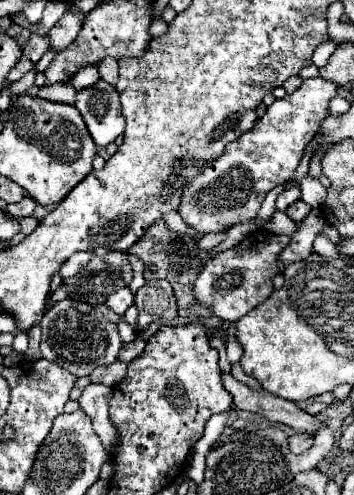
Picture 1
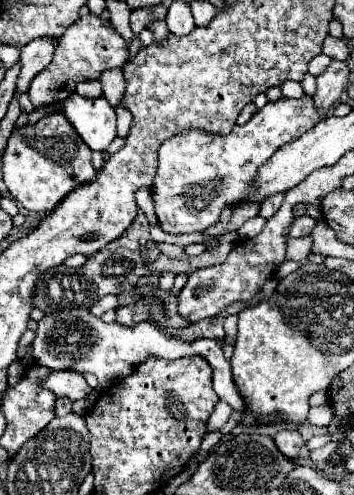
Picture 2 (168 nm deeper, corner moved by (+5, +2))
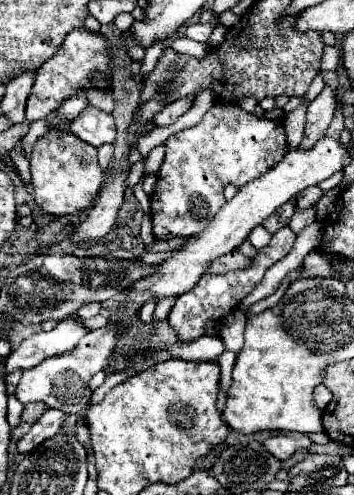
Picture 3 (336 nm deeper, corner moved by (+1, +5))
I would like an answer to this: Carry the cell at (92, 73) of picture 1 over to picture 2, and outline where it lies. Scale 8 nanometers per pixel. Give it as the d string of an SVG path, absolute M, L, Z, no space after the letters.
M94 80L94 82L80 82L80 84L76 86L76 92L78 92L80 96L94 98L94 96L100 96L100 94L102 94L102 86L100 86L98 80Z

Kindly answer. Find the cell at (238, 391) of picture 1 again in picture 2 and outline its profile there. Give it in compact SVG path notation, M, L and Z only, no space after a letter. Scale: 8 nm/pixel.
M64 308L46 314L36 330L36 340L32 342L32 354L36 364L46 366L50 370L74 370L74 372L92 372L98 378L98 386L106 388L114 380L126 378L130 374L130 368L134 364L140 364L146 360L146 354L174 360L190 354L200 354L208 360L208 364L214 370L212 382L216 388L216 394L222 402L232 406L236 412L246 412L246 402L242 402L242 394L238 394L238 388L234 386L232 368L230 362L224 358L222 348L216 340L200 338L196 342L182 342L178 338L172 338L164 332L160 332L150 322L140 322L134 328L126 328L118 322L106 324L100 318L96 318L88 308Z

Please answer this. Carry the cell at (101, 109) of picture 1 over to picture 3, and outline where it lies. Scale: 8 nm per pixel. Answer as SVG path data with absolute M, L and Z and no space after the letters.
M96 107L84 109L82 115L72 123L70 131L78 139L94 147L102 147L104 143L114 143L114 137L116 137L116 125L114 125L112 115Z

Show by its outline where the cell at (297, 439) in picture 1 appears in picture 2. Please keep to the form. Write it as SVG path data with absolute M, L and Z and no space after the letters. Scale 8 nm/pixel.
M280 430L274 436L277 448L288 458L296 458L301 448L305 445L298 430Z

